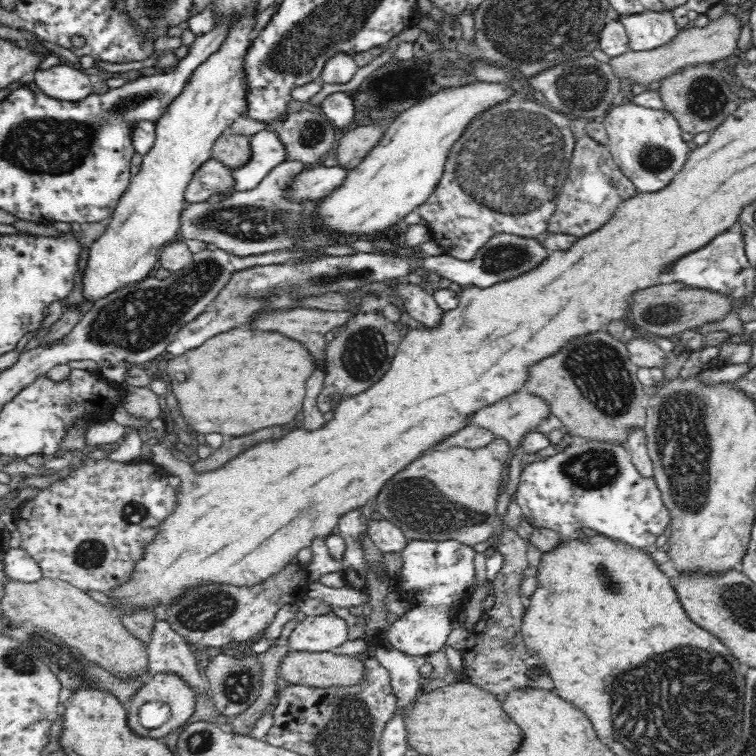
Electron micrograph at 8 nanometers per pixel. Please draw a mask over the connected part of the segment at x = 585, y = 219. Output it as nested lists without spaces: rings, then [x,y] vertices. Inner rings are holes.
[[[590,136],[575,139],[574,152],[568,166],[568,174],[556,199],[554,214],[548,222],[548,233],[584,237],[605,226],[612,219],[622,201],[639,192],[614,162],[608,147]]]

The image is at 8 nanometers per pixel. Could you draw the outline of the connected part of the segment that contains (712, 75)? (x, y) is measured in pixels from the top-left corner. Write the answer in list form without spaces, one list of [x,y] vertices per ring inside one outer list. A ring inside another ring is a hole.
[[[702,63],[685,67],[660,80],[658,91],[664,103],[664,109],[679,122],[684,132],[694,135],[716,130],[742,101],[735,95],[736,91],[728,81],[727,70],[720,63],[717,66]]]

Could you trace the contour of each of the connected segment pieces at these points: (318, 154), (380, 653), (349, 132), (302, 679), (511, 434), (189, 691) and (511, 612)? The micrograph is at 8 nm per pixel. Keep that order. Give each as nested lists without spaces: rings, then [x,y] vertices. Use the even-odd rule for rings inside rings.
[[[300,110],[290,113],[275,132],[285,146],[286,160],[308,165],[321,164],[336,144],[336,126],[321,111]]]
[[[386,640],[376,648],[376,659],[390,675],[392,693],[397,697],[397,707],[408,709],[422,692],[424,680],[420,667],[426,664],[428,655],[410,656],[404,654]]]
[[[380,124],[348,128],[336,147],[337,164],[347,169],[356,168],[382,136],[384,128]]]
[[[291,650],[280,662],[278,674],[283,683],[294,688],[354,686],[364,680],[365,666],[359,658],[333,651],[305,653]]]
[[[520,390],[466,418],[466,424],[486,428],[496,437],[505,438],[512,449],[522,441],[522,436],[550,416],[550,407],[543,398]]]
[[[160,672],[158,674],[154,674],[152,678],[150,678],[148,682],[145,682],[144,686],[142,686],[142,688],[140,688],[136,693],[134,700],[127,704],[128,727],[132,728],[132,732],[134,732],[134,734],[138,734],[140,737],[164,740],[164,738],[172,732],[186,726],[186,722],[188,722],[195,712],[196,697],[198,697],[197,693],[179,676],[176,676],[171,672]],[[148,702],[162,702],[170,708],[171,715],[169,716],[169,719],[159,728],[148,730],[140,723],[140,708]]]
[[[499,525],[499,533],[494,538],[492,550],[501,552],[503,556],[503,565],[493,580],[493,588],[496,592],[496,603],[492,609],[484,611],[480,620],[470,629],[467,638],[467,644],[463,648],[463,668],[464,680],[475,684],[493,694],[508,694],[511,690],[532,687],[542,690],[554,690],[555,686],[552,677],[548,674],[544,661],[538,653],[530,650],[520,634],[520,622],[524,616],[526,601],[519,595],[519,586],[521,585],[522,572],[528,568],[526,559],[527,543],[522,539],[514,529]]]

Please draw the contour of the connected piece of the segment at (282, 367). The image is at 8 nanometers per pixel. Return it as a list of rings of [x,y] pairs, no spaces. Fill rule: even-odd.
[[[234,328],[228,332],[216,334],[202,346],[190,350],[180,357],[169,357],[161,366],[170,378],[170,388],[179,403],[181,415],[200,434],[228,434],[225,436],[238,437],[250,434],[260,428],[278,426],[290,422],[300,410],[304,402],[304,386],[312,376],[316,362],[310,352],[296,340],[286,338],[278,332],[260,332]]]

